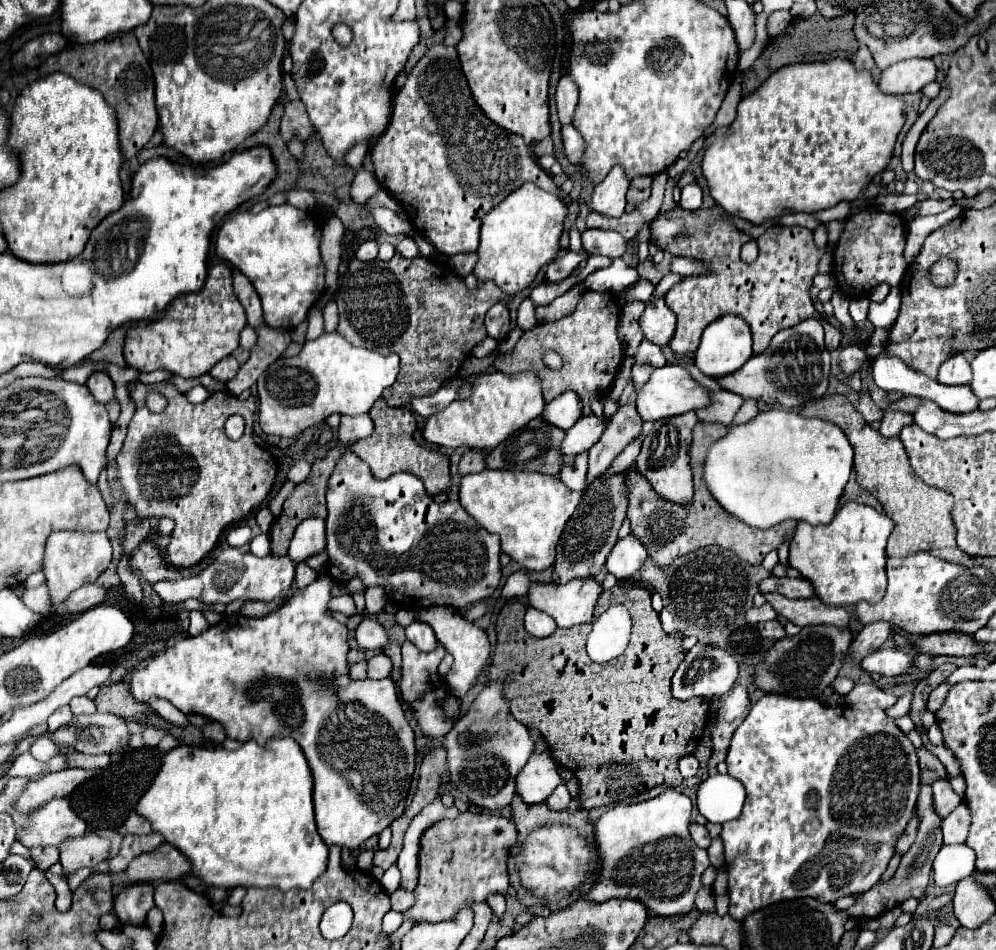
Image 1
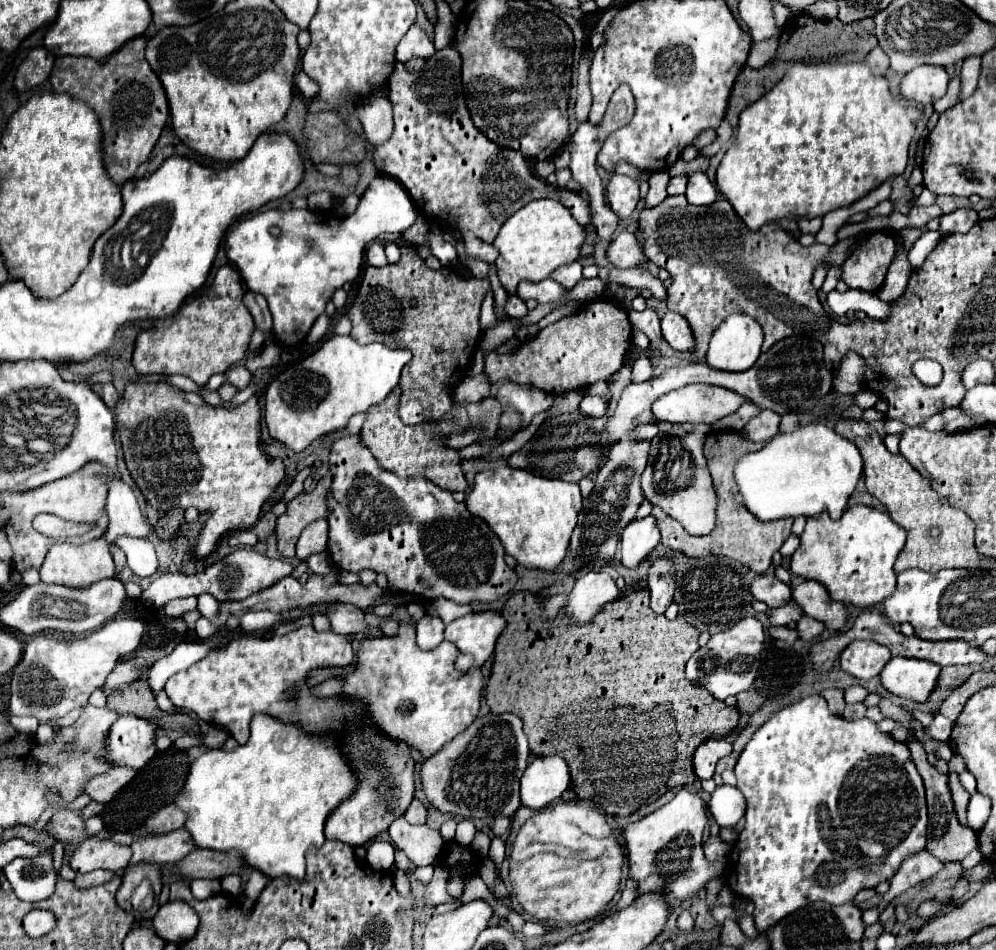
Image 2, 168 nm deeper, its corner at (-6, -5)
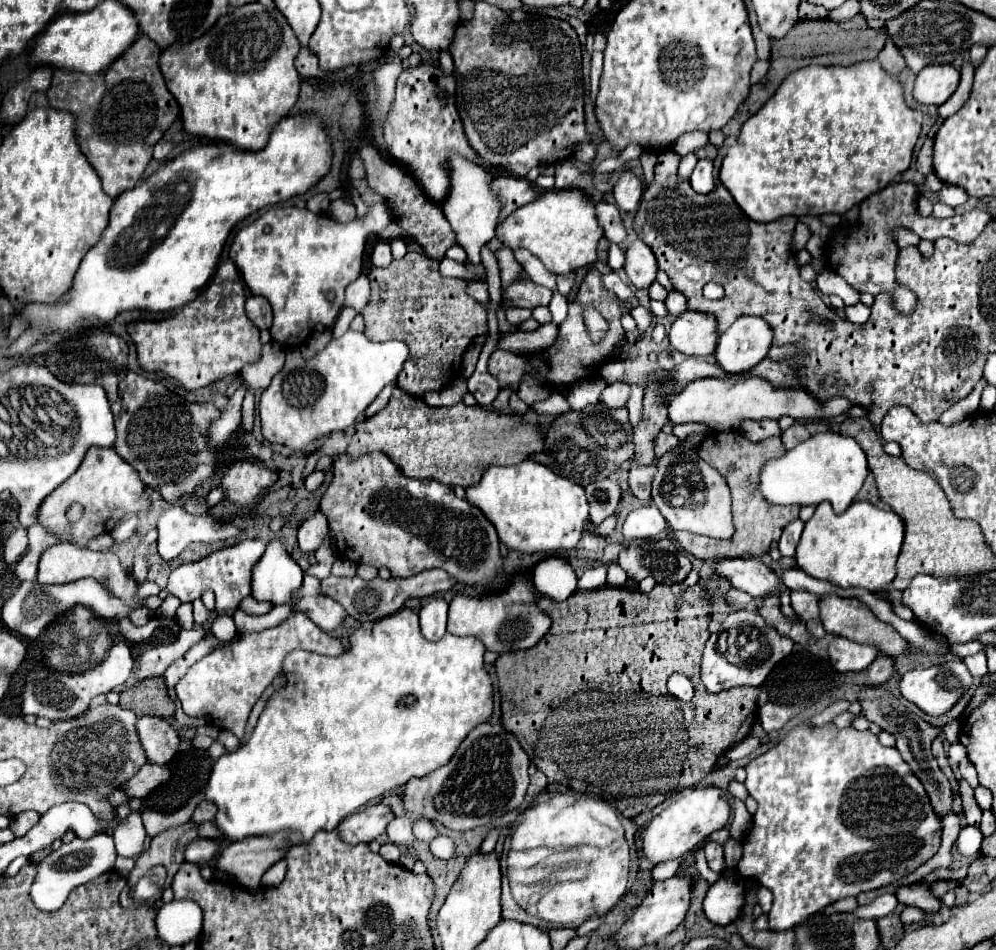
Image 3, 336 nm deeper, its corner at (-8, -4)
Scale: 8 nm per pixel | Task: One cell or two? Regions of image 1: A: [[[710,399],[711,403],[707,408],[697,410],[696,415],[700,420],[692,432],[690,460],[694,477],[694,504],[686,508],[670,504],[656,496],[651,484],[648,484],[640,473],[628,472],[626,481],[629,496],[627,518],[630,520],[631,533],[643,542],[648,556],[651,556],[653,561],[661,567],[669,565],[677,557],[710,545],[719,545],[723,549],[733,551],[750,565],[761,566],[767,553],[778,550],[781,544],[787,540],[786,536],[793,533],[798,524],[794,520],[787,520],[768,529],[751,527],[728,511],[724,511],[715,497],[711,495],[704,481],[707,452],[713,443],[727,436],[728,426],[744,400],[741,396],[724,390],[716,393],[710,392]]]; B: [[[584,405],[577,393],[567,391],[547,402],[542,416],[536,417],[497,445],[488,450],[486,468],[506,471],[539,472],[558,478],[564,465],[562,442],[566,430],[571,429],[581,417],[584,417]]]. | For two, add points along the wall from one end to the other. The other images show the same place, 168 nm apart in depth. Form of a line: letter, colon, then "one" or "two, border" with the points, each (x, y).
A: two, border (700, 420), (721, 422), (727, 426)
B: two, border (541, 417), (553, 423), (565, 430)

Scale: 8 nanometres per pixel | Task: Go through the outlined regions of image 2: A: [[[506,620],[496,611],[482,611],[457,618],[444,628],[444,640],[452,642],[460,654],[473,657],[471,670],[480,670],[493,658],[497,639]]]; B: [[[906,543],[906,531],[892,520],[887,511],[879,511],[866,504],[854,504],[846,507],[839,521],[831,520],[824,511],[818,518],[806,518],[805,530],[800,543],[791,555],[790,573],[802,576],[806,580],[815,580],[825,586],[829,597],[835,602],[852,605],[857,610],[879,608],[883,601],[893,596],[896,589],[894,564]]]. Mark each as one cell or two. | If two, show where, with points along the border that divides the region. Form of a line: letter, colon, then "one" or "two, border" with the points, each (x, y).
A: one
B: one

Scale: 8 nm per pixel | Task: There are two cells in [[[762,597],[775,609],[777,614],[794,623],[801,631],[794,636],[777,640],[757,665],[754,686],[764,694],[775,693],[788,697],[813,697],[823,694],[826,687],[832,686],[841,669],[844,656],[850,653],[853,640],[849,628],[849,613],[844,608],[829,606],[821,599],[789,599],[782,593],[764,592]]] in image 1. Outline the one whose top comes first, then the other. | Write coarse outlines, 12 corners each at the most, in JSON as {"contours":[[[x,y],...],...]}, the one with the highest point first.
{"contours":[[[782,593],[762,597],[777,614],[799,628],[845,628],[845,607],[817,596],[789,599]],[[806,626],[757,665],[764,694],[813,697],[850,653],[849,626]]]}

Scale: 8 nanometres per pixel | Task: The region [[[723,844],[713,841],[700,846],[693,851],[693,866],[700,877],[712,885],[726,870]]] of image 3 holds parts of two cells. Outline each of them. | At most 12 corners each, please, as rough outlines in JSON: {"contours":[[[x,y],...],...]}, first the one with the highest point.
{"contours":[[[710,841],[705,851],[709,869],[726,870],[723,844]],[[702,846],[693,851],[693,866],[712,885],[722,873],[709,869]]]}

